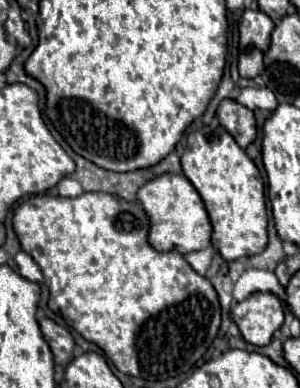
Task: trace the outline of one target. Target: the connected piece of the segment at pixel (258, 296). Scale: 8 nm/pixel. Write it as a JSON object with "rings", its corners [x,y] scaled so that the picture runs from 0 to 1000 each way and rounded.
{"rings":[[[840,755],[773,791],[767,817],[793,838],[813,879],[860,894],[893,889],[913,853],[947,832],[940,781],[907,755]]]}

